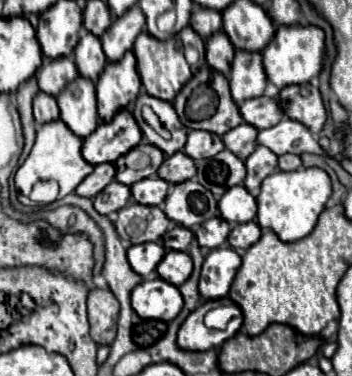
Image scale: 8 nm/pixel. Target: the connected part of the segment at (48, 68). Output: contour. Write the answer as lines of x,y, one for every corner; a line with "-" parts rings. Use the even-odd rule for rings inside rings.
62,57
62,59
54,59
48,61
42,69
38,69
36,79
38,79
38,87
42,93
46,95
60,95
62,89
72,83
78,77
78,71
74,67
74,61
70,57

